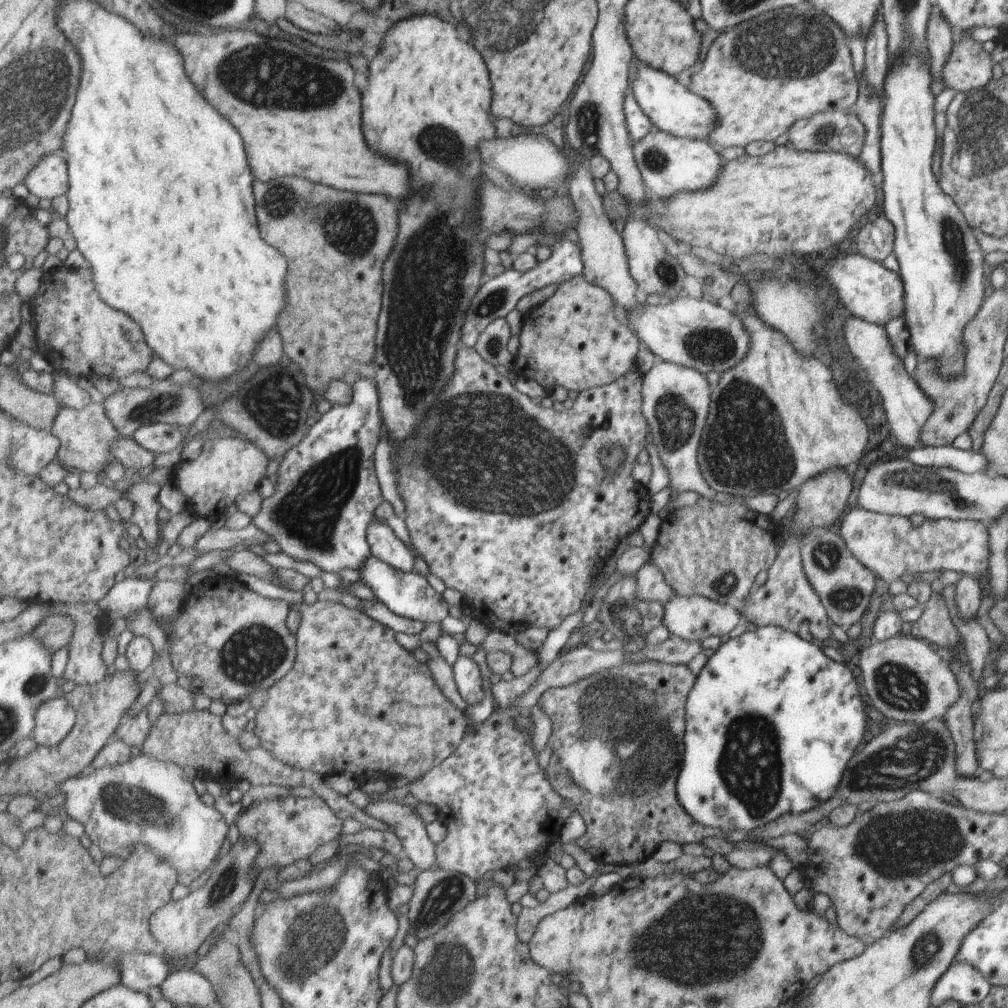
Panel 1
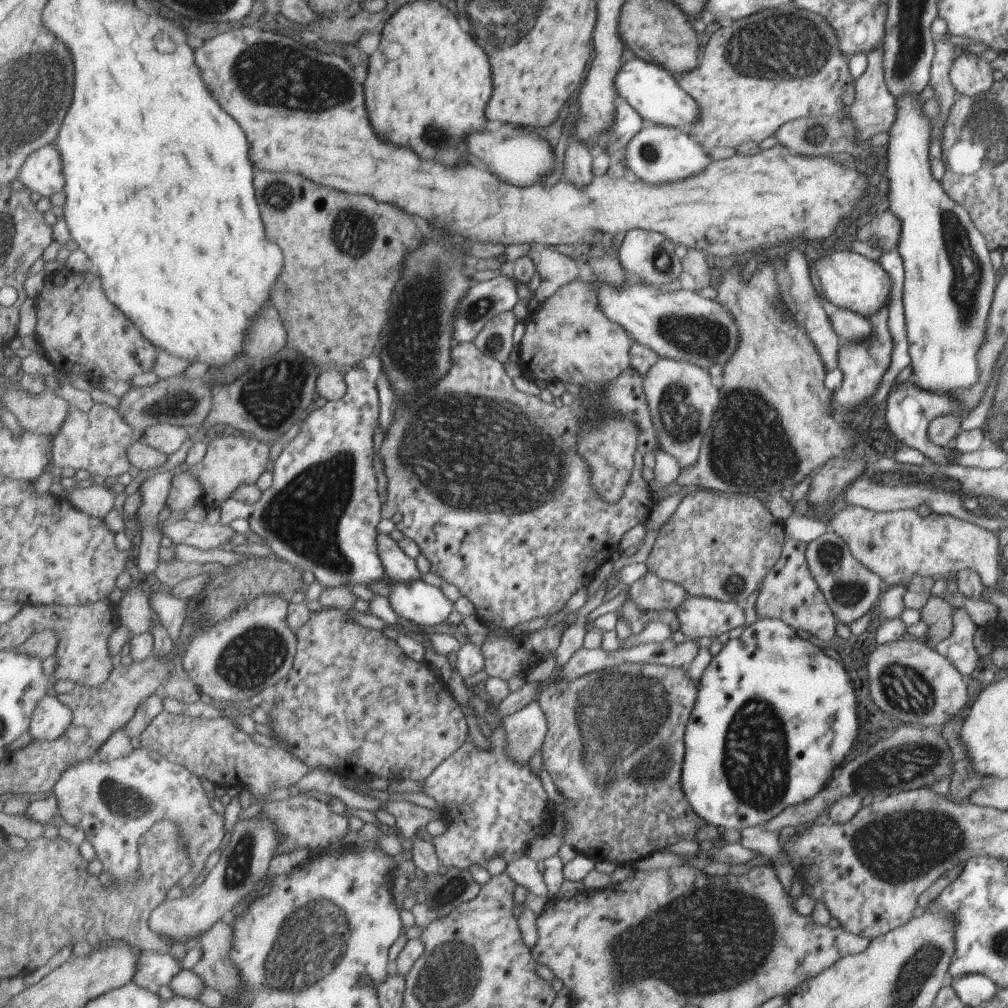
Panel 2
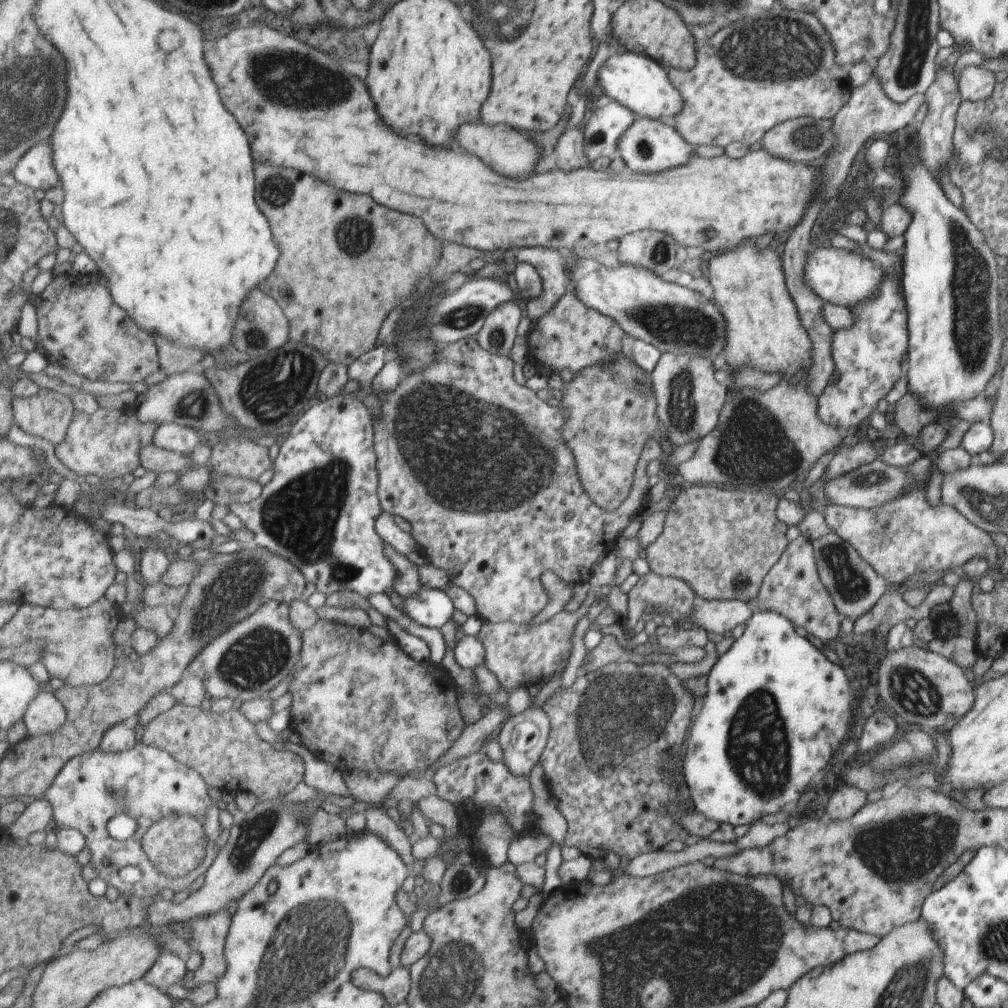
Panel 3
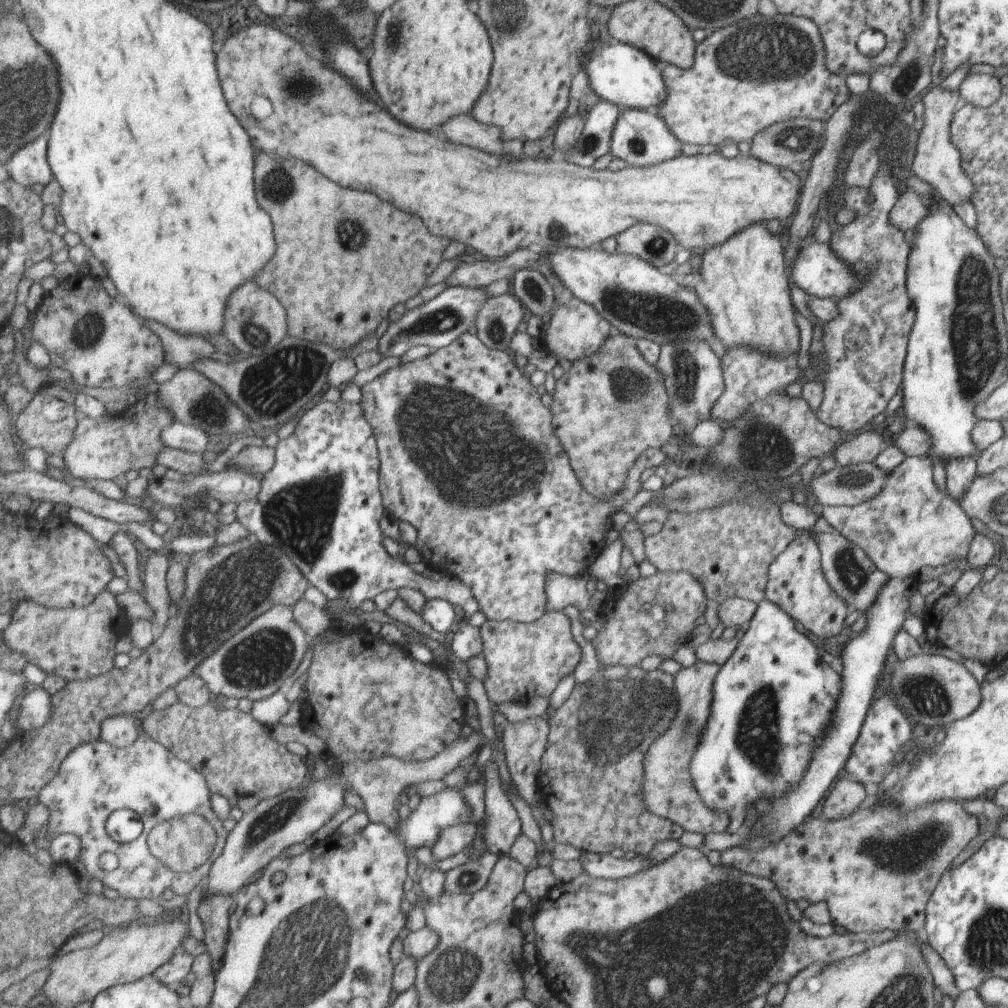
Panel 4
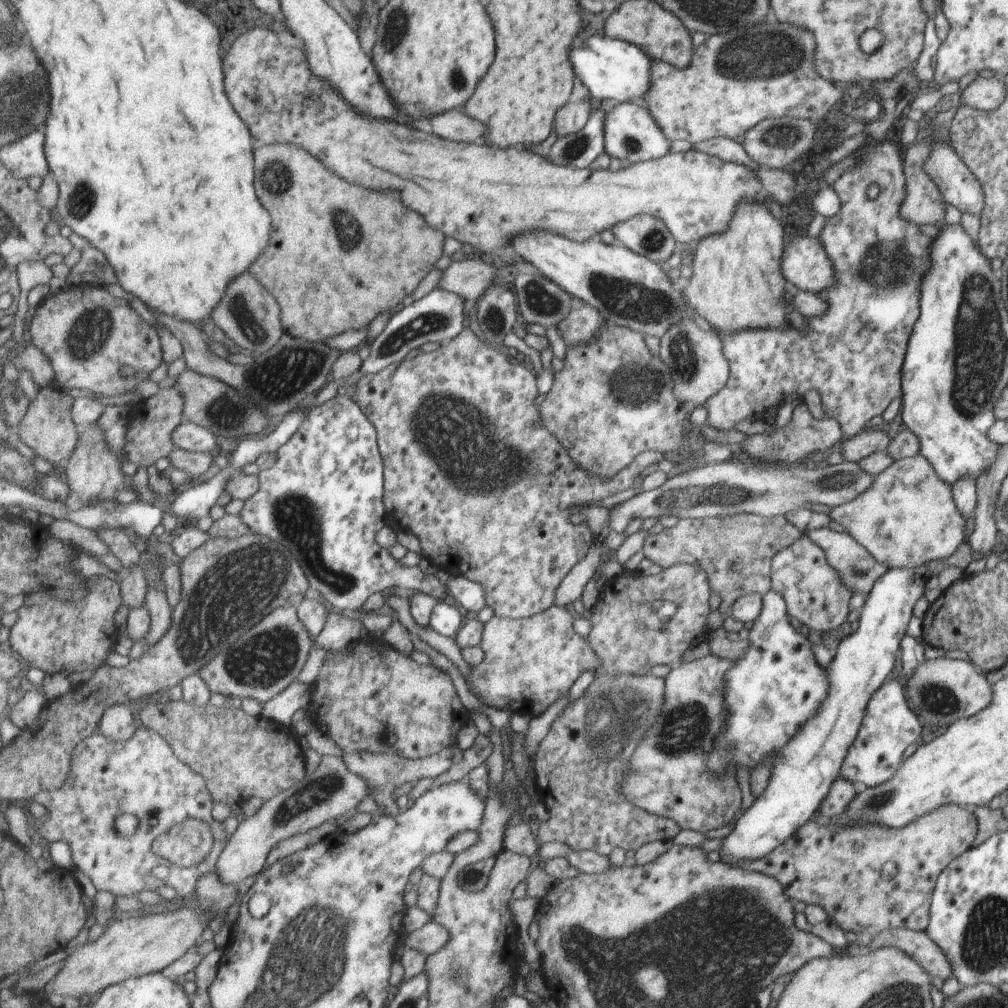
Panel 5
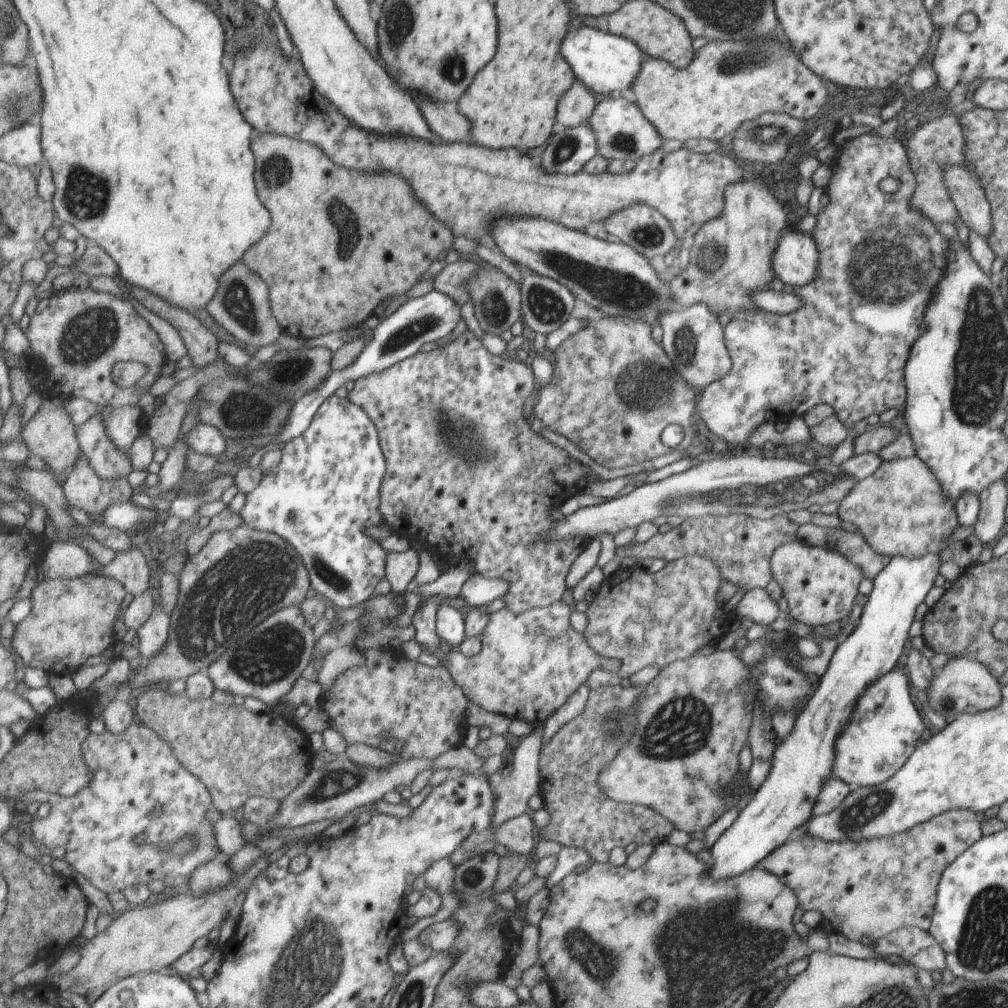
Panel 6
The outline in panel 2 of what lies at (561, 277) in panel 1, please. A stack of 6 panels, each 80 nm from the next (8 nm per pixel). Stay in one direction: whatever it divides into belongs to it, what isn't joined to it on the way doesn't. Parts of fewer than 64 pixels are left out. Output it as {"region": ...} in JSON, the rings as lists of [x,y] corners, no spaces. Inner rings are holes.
{"region":[[[509,274],[475,283],[475,286],[466,294],[466,298],[462,300],[458,308],[458,318],[455,319],[455,344],[475,342],[478,334],[490,320],[493,320],[493,317],[513,310],[519,302],[517,284],[519,284],[519,280],[515,276],[510,277]]]}

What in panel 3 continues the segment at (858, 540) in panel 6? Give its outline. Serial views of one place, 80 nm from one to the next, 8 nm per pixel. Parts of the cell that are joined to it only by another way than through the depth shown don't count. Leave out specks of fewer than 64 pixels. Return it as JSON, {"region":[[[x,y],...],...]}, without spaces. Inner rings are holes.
{"region":[[[831,531],[813,539],[811,544],[818,576],[831,596],[834,607],[843,613],[844,617],[847,616],[853,621],[861,614],[865,615],[865,612],[878,602],[879,596],[883,595],[885,579],[880,577],[838,533]]]}

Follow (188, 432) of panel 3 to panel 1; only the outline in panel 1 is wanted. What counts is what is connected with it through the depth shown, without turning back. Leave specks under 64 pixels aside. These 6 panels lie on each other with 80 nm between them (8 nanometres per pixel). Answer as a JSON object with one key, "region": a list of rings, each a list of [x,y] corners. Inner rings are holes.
{"region":[[[159,421],[143,425],[135,431],[133,438],[143,448],[157,455],[161,452],[173,452],[173,450],[179,449],[183,434],[177,425]]]}

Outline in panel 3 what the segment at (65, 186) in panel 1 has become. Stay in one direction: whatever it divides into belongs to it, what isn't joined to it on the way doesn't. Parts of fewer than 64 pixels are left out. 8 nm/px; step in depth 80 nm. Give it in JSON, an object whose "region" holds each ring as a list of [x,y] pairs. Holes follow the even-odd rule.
{"region":[[[51,142],[35,145],[16,164],[11,176],[15,178],[22,187],[35,190],[51,190],[61,182],[61,174],[54,163],[54,148]]]}

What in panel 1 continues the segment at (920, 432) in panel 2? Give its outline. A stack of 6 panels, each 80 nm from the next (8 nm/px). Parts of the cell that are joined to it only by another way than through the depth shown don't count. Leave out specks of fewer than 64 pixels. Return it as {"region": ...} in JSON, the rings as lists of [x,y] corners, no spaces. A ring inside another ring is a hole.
{"region":[[[851,316],[845,318],[842,331],[851,356],[861,366],[866,378],[873,384],[883,400],[889,430],[903,446],[911,449],[923,447],[918,442],[918,434],[921,425],[932,411],[932,402],[929,397],[919,391],[919,387],[905,371],[903,361],[900,361],[893,352],[884,326]]]}

